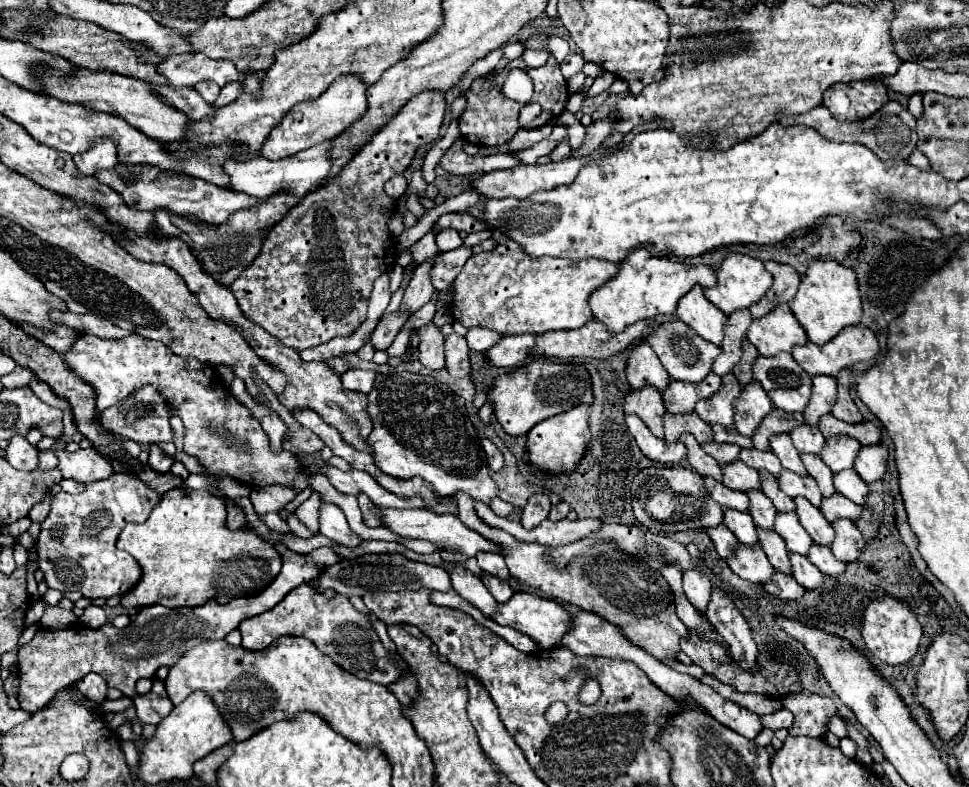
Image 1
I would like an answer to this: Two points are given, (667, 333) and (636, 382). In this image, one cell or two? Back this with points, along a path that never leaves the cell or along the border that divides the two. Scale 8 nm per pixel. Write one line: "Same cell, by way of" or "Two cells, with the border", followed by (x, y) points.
Two cells, with the border (646, 340), (654, 349), (654, 352), (656, 352), (671, 380)

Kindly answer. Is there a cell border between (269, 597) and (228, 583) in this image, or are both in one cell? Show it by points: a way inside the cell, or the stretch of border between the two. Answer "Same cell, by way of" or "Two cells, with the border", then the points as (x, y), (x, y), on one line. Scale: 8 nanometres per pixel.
Two cells, with the border (179, 607), (203, 606), (211, 599), (220, 604), (227, 604), (239, 597), (259, 594), (274, 581), (282, 567), (281, 553), (275, 549), (275, 545)

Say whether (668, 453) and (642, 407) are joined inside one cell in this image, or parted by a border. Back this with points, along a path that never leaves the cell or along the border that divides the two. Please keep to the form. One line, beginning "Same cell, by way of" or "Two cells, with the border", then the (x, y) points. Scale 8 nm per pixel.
Two cells, with the border (625, 415), (635, 414), (644, 422), (656, 438), (665, 439)

